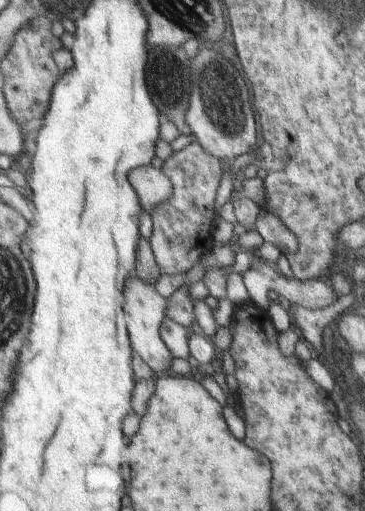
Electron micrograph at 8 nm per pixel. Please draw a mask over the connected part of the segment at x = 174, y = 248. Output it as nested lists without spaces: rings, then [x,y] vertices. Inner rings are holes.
[[[196,142],[187,144],[179,151],[172,151],[172,155],[162,161],[159,170],[170,180],[172,193],[168,201],[154,205],[154,209],[148,213],[152,228],[147,241],[160,275],[188,271],[204,251],[211,249],[211,229],[216,219],[214,193],[224,166]]]

